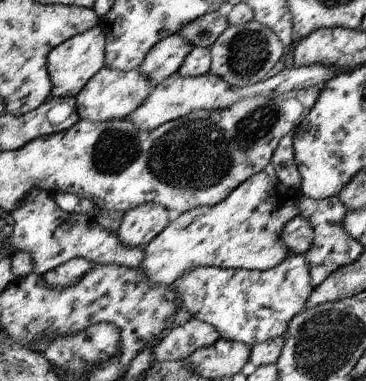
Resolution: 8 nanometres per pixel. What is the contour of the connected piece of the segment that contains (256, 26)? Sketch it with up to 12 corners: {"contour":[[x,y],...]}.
{"contour":[[255,19],[229,25],[210,72],[237,88],[265,80],[285,52]]}

